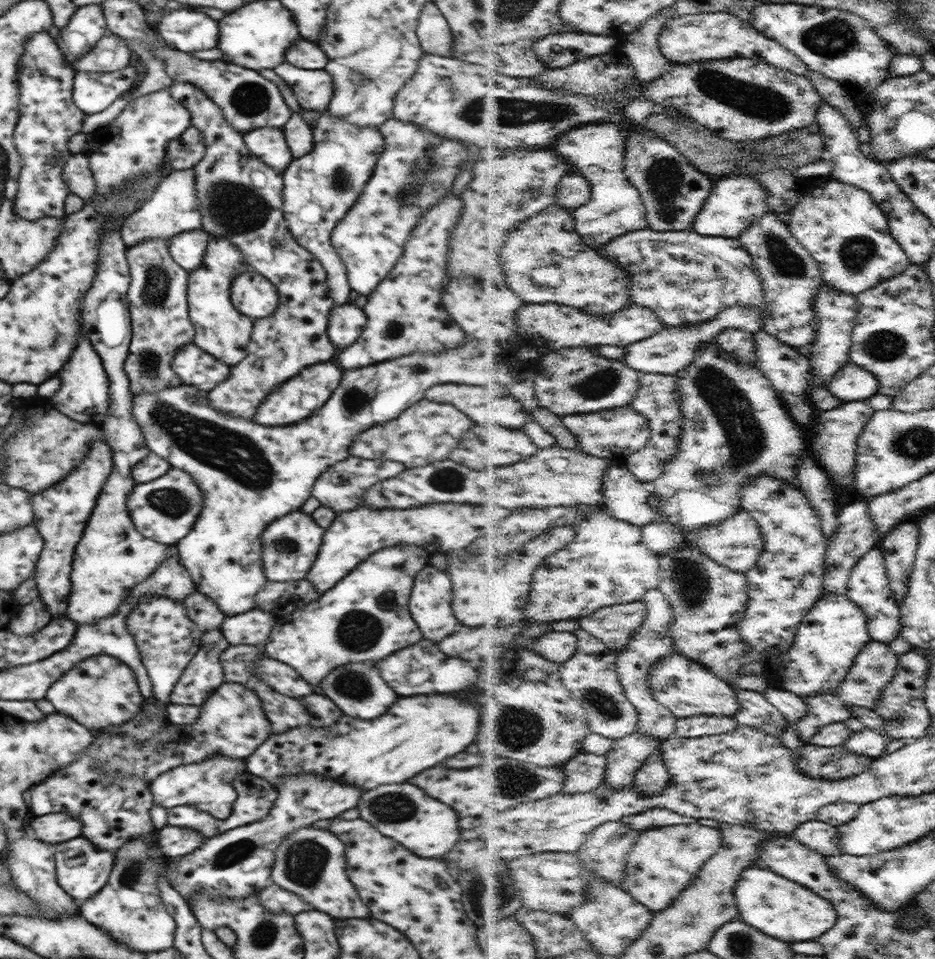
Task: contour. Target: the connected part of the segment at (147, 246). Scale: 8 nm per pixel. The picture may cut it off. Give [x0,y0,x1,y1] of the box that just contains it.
[122,238,195,394]

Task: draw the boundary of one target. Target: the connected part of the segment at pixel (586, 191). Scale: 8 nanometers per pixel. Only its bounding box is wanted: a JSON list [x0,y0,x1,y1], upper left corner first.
[559,172,593,209]

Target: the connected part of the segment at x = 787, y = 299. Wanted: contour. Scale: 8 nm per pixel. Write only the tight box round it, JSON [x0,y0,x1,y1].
[739,212,825,346]

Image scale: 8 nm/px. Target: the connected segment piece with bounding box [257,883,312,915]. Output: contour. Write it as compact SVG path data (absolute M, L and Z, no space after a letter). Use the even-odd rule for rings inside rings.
M270 884L258 892L260 906L266 910L292 915L312 910L311 906L296 893L280 888L278 884Z

